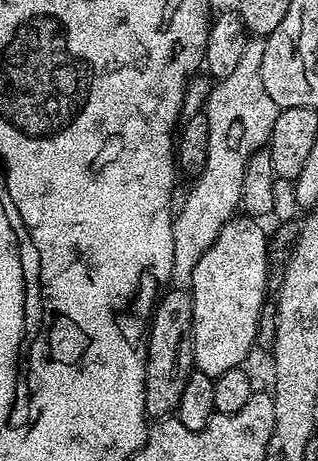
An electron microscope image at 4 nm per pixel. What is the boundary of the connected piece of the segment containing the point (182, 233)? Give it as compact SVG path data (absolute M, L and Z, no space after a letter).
M254 38L247 43L244 55L240 58L240 63L228 74L228 78L217 81L210 92L210 97L206 100L204 111L208 118L208 154L206 155L206 165L204 170L198 173L194 184L190 188L190 193L186 196L186 201L182 204L182 209L177 209L173 217L174 225L174 245L172 246L172 274L170 279L173 287L189 289L190 279L194 273L196 262L216 242L220 230L229 220L233 220L241 205L241 182L244 178L244 170L248 165L248 160L252 158L254 152L265 149L270 142L272 126L276 126L276 118L280 109L272 98L268 98L268 90L264 90L264 78L260 76L260 68L264 62L264 43L261 39Z

